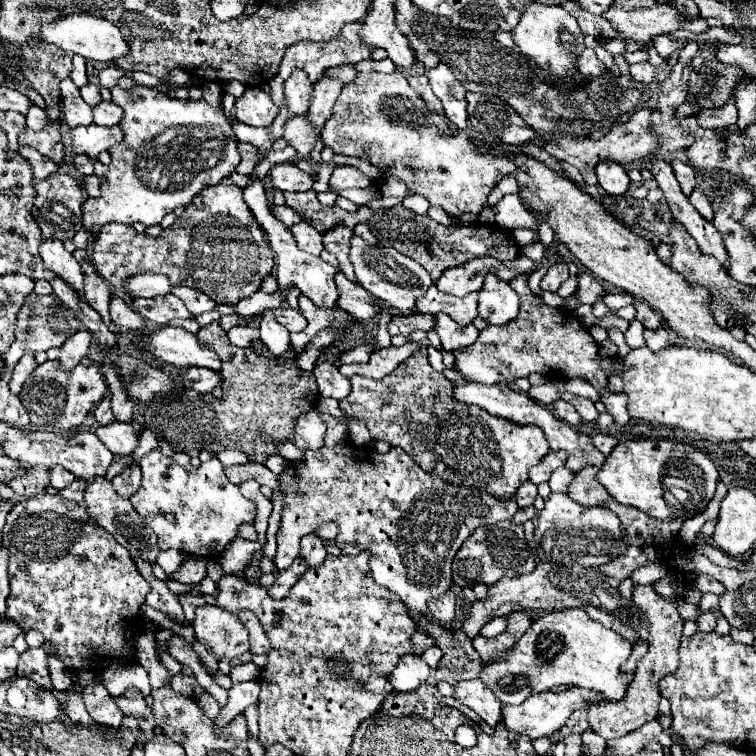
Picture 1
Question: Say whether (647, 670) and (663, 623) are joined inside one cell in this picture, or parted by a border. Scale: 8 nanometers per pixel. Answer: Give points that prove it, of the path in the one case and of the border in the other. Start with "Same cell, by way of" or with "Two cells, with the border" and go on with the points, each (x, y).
Same cell, by way of (648, 658)

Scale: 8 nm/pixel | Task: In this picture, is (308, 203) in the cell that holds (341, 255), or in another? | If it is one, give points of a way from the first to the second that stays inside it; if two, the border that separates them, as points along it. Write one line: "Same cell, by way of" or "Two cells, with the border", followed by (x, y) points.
Two cells, with the border (321, 233), (327, 232), (330, 228), (332, 228), (332, 226), (335, 226), (336, 224), (341, 224), (342, 222), (350, 226), (350, 228), (354, 229)

